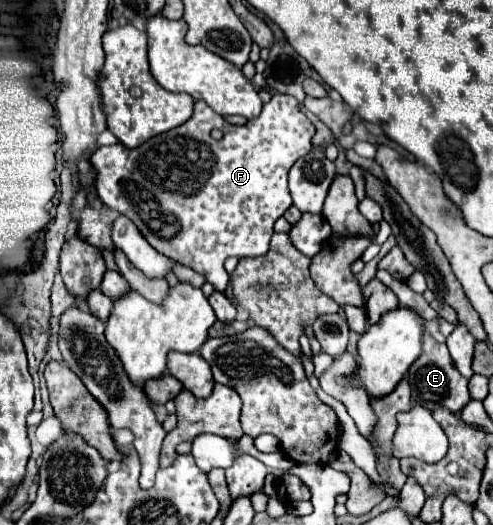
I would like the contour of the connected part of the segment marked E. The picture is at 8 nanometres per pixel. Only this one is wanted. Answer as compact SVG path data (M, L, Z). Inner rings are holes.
M423 332L423 352L411 364L411 368L407 372L407 380L409 380L409 386L411 386L413 402L421 404L429 410L437 410L437 408L445 406L451 412L459 412L471 400L469 390L467 390L467 378L463 378L457 372L457 368L453 366L453 360L449 356L447 346L435 342L429 332Z

